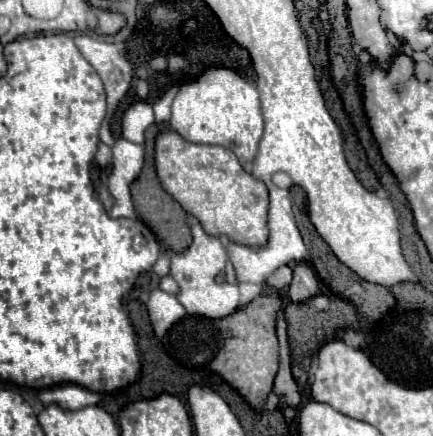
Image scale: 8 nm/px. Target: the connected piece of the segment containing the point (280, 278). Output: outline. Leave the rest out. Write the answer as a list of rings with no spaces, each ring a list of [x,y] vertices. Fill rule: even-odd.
[[[280,266],[266,282],[268,282],[268,286],[274,286],[274,288],[286,288],[292,282],[292,268]]]

